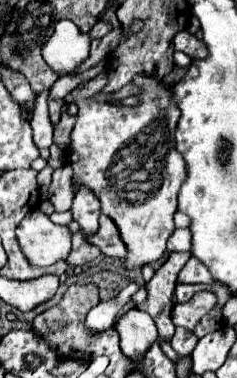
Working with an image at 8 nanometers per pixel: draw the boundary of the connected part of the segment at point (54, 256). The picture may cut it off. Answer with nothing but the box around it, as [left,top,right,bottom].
[16,210,70,266]

